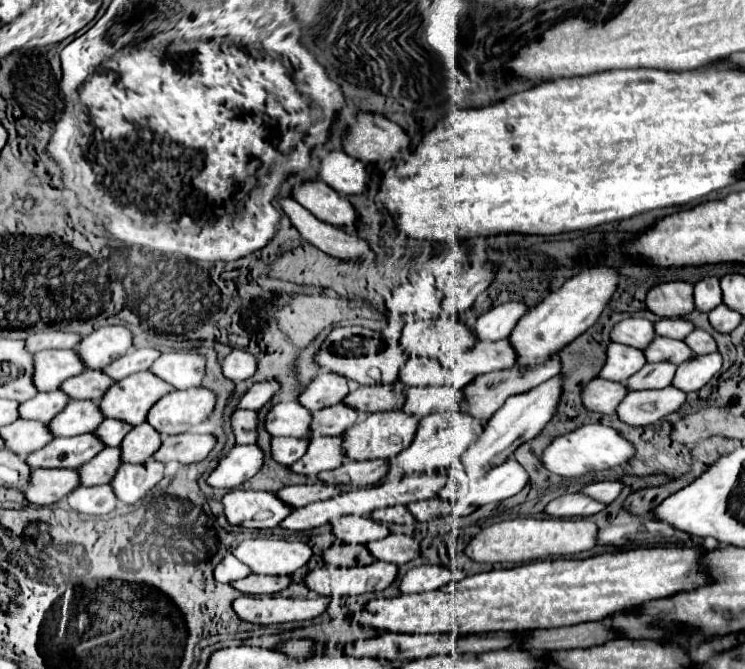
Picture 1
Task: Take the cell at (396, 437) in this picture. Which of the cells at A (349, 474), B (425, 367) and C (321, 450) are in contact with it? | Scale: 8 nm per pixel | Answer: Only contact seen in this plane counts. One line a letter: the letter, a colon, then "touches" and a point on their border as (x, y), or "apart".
A: touches (366, 459)
B: apart
C: touches (341, 447)

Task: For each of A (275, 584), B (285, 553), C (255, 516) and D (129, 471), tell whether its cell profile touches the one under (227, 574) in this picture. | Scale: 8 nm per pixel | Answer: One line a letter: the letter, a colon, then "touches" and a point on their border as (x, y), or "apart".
A: touches (239, 579)
B: touches (242, 562)
C: apart
D: apart

